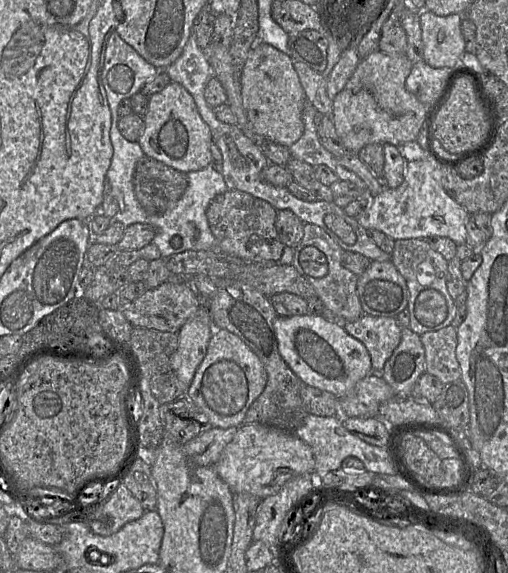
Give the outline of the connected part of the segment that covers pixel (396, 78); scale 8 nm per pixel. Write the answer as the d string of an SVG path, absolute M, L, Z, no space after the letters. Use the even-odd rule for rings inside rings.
M380 50L359 61L344 89L332 100L332 119L336 132L347 150L358 154L363 147L369 144L401 146L417 141L423 126L426 128L429 112L426 111L426 105L406 88L406 80L413 65L406 54L387 54Z

